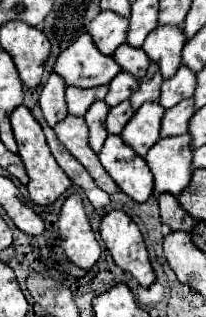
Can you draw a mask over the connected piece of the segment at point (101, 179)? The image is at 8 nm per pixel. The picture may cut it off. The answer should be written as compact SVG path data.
M67 115L63 121L59 121L53 127L57 139L67 147L67 151L89 171L93 181L109 195L117 193L117 183L107 175L107 171L101 167L97 155L91 151L87 143L87 125L83 117Z

